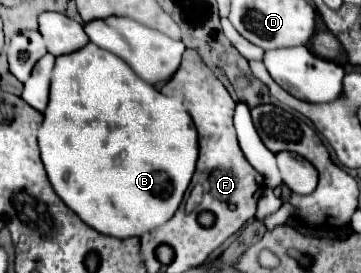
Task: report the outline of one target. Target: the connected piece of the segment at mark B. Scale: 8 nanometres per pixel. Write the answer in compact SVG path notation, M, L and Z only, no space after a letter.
M88 42L84 48L70 52L70 54L62 54L56 58L54 70L52 70L52 82L50 82L50 102L48 108L44 110L44 122L38 130L38 146L40 146L40 154L42 154L42 162L44 168L48 172L48 180L52 182L54 192L94 230L98 230L100 234L106 236L114 236L114 238L130 238L130 236L142 236L144 232L150 232L158 226L162 226L166 220L170 220L176 212L176 208L182 202L182 196L190 184L190 178L194 174L194 166L196 166L196 158L198 158L198 138L196 138L196 128L194 122L190 120L190 114L182 108L182 104L174 98L168 98L164 94L160 94L158 90L154 90L148 82L140 80L134 70L130 66L124 64L122 58L114 56L112 52L106 52L102 48L98 48L96 44Z

